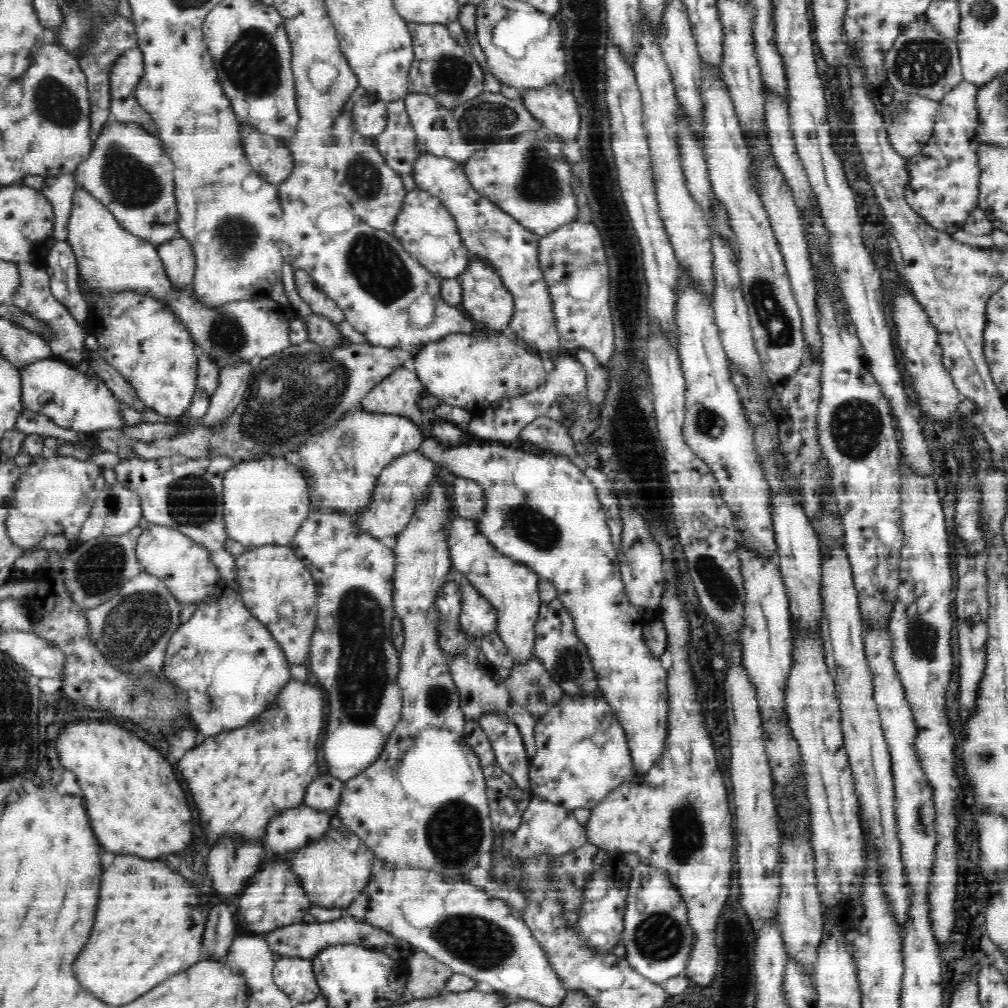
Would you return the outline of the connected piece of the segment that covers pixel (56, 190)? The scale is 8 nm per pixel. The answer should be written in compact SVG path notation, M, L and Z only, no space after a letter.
M62 175L47 178L46 190L41 192L50 200L54 207L54 228L53 238L56 241L67 241L69 230L69 216L72 207L72 196L78 188L74 175Z

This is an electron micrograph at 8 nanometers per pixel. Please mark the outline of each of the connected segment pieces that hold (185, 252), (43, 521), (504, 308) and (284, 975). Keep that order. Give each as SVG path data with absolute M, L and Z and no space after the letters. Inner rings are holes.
M176 235L170 241L160 242L156 248L170 280L180 286L192 285L197 265L192 242Z
M53 454L46 460L32 462L19 478L13 494L15 504L8 518L10 538L28 551L46 534L62 534L76 542L98 492L108 486L102 468L88 458L79 460Z
M471 261L460 283L463 288L462 306L472 320L486 330L507 332L513 316L514 299L500 283L498 275L478 261Z
M277 957L273 981L294 1004L308 1004L321 993L311 960Z

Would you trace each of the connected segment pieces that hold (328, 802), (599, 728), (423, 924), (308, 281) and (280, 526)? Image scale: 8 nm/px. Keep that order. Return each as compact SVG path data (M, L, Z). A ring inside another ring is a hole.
M322 776L316 778L308 787L304 796L304 802L308 806L318 810L328 810L335 813L338 798L343 790L343 782L335 776Z
M598 691L577 695L564 693L546 716L537 719L533 735L537 749L534 757L529 760L529 789L534 796L560 806L566 812L573 812L578 808L596 809L606 797L620 789L634 775L633 758L625 728Z
M376 860L366 886L341 910L343 916L352 917L371 929L388 934L400 942L406 942L414 950L423 950L428 956L450 966L453 972L465 974L493 990L535 1000L547 1007L560 1006L566 997L567 992L562 989L554 971L550 969L544 951L523 925L518 910L506 905L502 899L488 896L480 887L466 880L450 880L427 870L386 868Z
M295 269L294 272L297 292L310 307L312 313L325 315L337 324L348 321L344 311L338 307L333 298L330 298L323 290L317 287L316 281L308 272L302 269Z
M273 455L237 464L224 477L224 512L229 537L249 549L288 545L311 511L306 479L288 457Z

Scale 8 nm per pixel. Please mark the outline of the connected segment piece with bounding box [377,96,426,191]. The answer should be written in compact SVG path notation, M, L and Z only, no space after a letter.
M405 96L386 103L389 112L389 123L386 130L377 137L377 147L386 163L399 178L402 178L406 189L416 188L414 174L418 162L426 156L418 147L417 134L413 122L407 113Z

